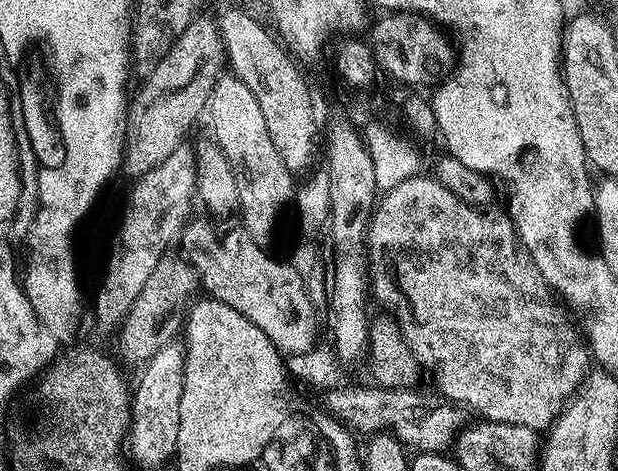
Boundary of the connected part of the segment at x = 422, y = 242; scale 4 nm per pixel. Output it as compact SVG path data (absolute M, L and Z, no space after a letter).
M425 173L412 175L407 181L399 181L395 189L384 192L378 198L373 217L369 220L367 250L369 253L369 281L371 295L385 311L397 311L397 327L400 338L408 345L411 354L416 357L422 368L429 370L431 378L437 382L442 400L456 405L458 408L470 407L474 416L490 423L510 423L523 425L538 433L548 432L551 424L565 407L565 404L577 394L577 389L591 370L591 352L579 330L578 324L571 318L570 312L559 302L553 288L543 281L543 273L535 269L535 261L521 246L517 238L517 228L513 226L508 214L501 213L498 219L484 215L484 210L471 203L465 203L450 189L444 188L440 181Z

